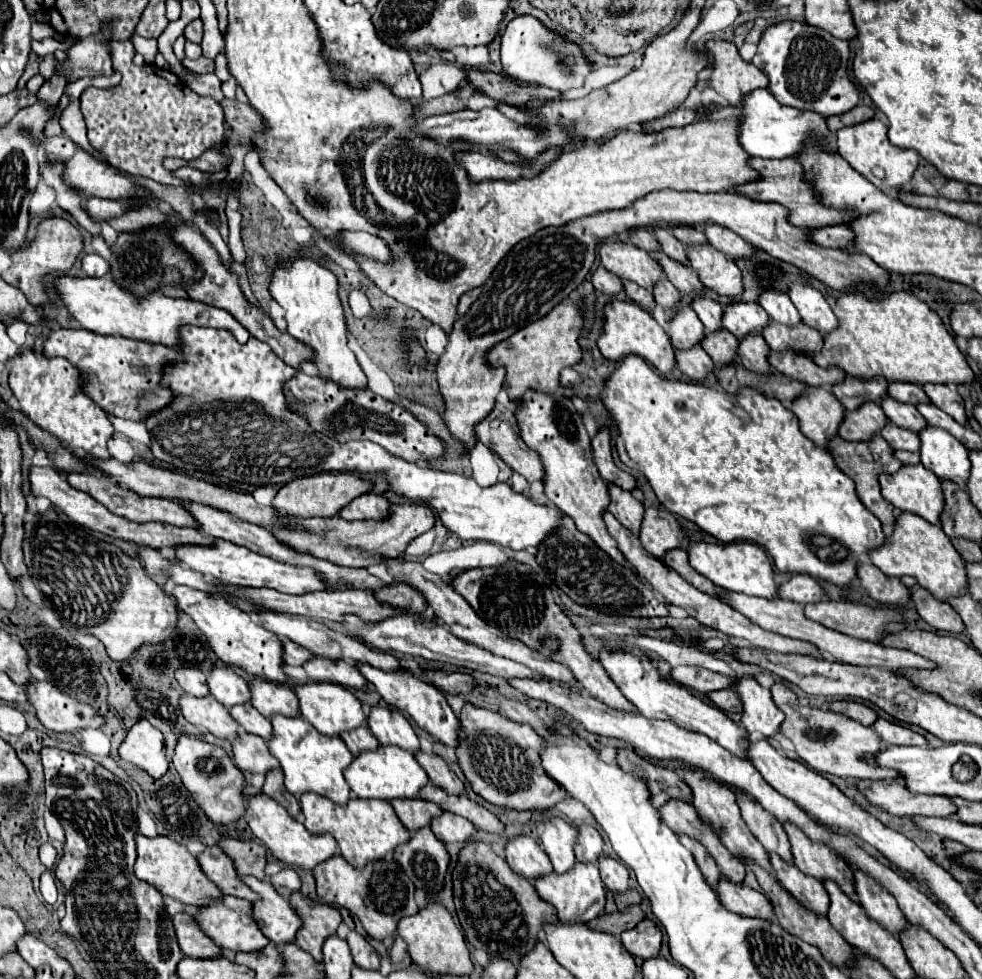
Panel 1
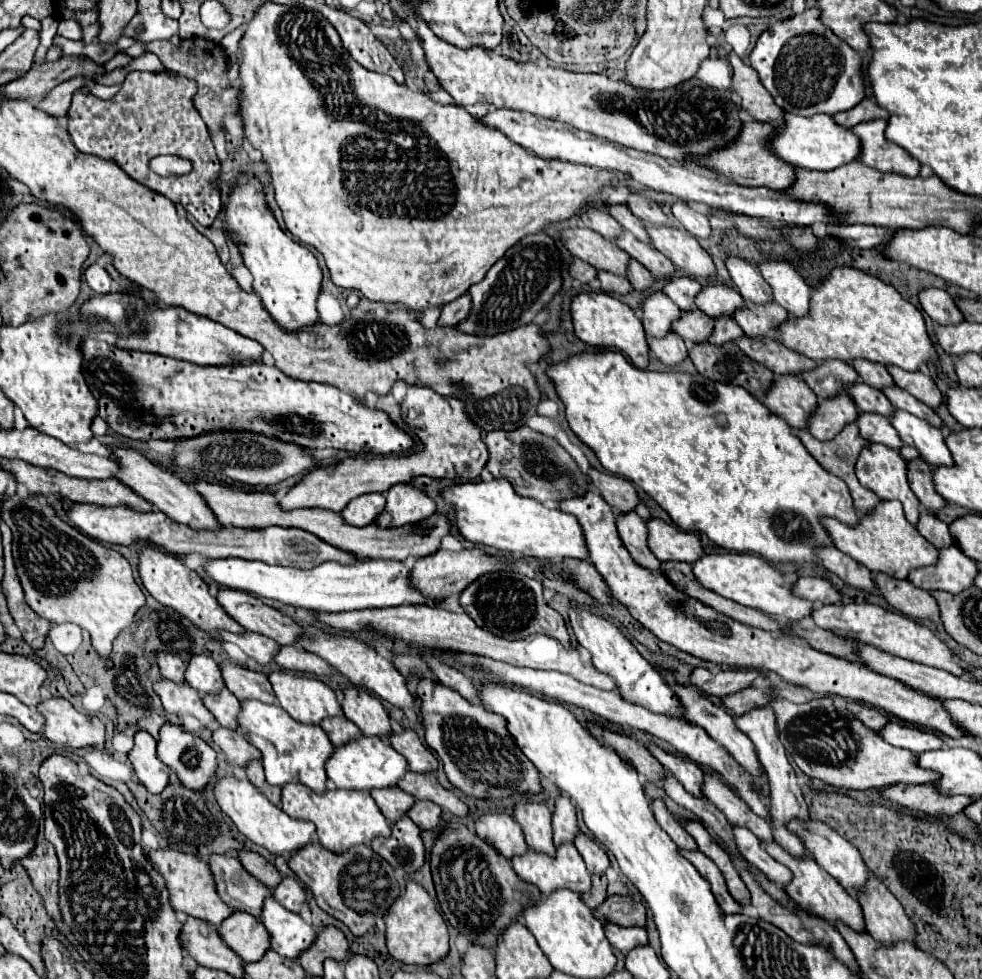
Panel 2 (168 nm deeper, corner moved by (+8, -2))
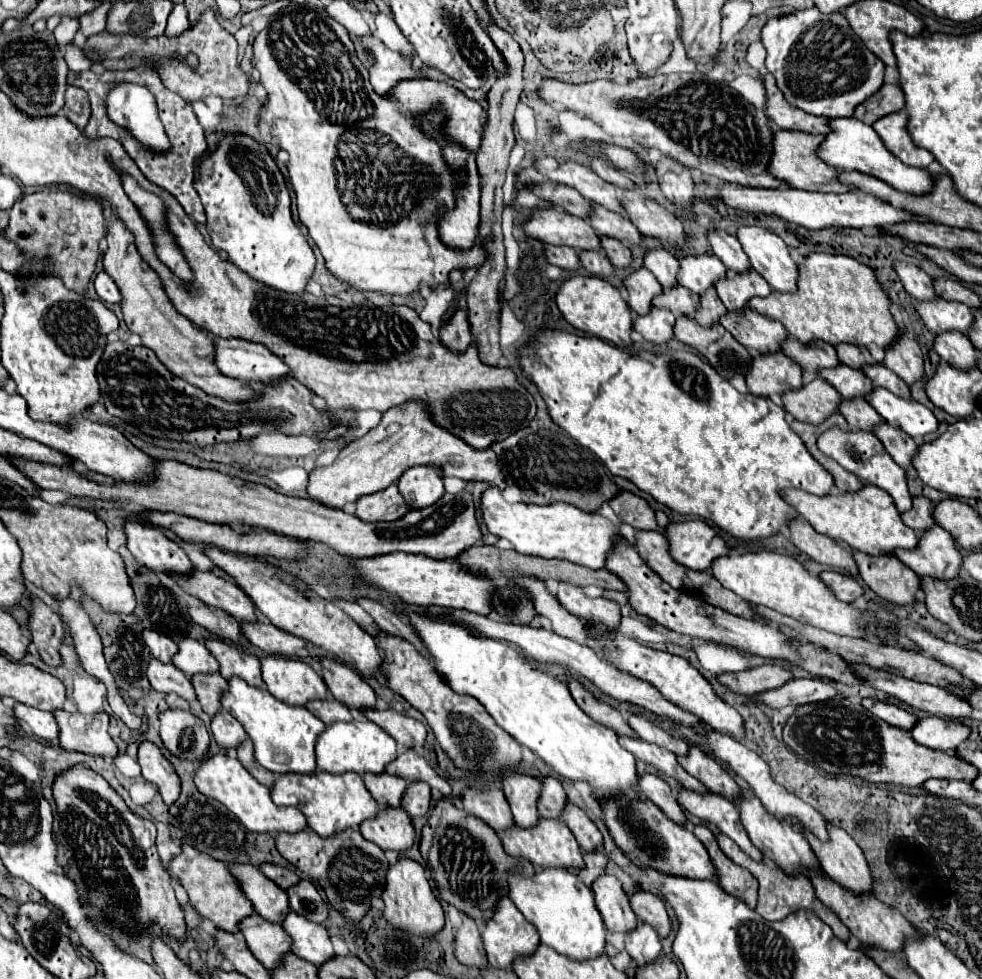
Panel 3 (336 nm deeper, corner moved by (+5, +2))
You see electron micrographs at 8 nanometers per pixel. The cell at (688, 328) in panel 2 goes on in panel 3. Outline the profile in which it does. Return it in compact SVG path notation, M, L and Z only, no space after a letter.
M675 285L671 289L663 289L663 293L659 293L653 303L655 307L669 309L675 315L691 315L699 305L699 295L695 295L693 291L687 291L687 287Z

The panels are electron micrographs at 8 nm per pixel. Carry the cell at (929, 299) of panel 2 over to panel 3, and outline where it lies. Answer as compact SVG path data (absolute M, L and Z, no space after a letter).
M895 261L893 269L897 271L905 291L915 299L915 301L925 301L925 299L935 299L935 289L933 289L933 279L923 273L917 265L907 263L907 261Z

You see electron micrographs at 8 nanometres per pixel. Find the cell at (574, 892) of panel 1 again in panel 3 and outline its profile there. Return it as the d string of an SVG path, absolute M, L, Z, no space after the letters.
M543 819L531 827L523 829L519 825L513 825L501 833L501 843L509 855L525 857L533 865L539 867L583 867L583 855L577 839L569 831L569 827L561 819Z

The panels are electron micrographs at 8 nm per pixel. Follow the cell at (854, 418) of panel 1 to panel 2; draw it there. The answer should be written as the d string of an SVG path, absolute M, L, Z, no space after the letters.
M836 395L832 399L820 401L820 407L814 411L808 431L820 439L828 441L834 439L848 423L854 423L858 419L858 409L850 395Z

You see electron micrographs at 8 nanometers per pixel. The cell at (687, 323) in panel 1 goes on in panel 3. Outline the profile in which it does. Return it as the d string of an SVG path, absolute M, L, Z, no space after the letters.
M645 267L629 273L623 279L623 287L629 291L627 305L635 315L645 315L651 309L651 299L661 293L659 281Z

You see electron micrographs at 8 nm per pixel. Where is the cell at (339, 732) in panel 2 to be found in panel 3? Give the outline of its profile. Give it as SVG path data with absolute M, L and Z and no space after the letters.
M327 695L327 699L313 699L311 703L307 703L307 709L325 725L331 725L335 721L353 721L351 709L339 703L333 695Z

